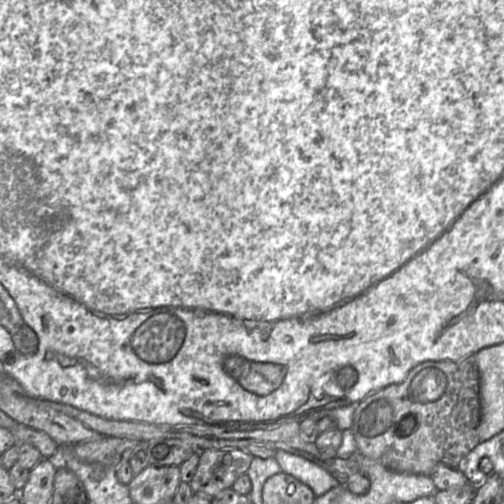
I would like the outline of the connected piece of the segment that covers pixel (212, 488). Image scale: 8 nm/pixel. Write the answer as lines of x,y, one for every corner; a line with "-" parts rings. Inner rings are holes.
207,449
200,451
196,473
189,485
194,494
212,498
225,489
232,488
234,482
247,471
253,456
244,449

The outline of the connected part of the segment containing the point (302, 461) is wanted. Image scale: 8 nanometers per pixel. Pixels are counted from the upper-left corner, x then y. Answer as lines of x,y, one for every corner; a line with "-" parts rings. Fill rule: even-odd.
278,449
275,451
274,458
282,468
282,472
306,484
316,497
324,495
339,485
339,482
325,468
304,457

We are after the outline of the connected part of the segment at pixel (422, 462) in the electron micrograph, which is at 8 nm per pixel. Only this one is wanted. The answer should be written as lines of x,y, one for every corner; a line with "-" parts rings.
470,355
459,361
423,362
402,382
370,394
358,403
351,431
358,453
396,472
430,476
437,464
458,467
459,462
480,443
480,417
479,371
475,356

